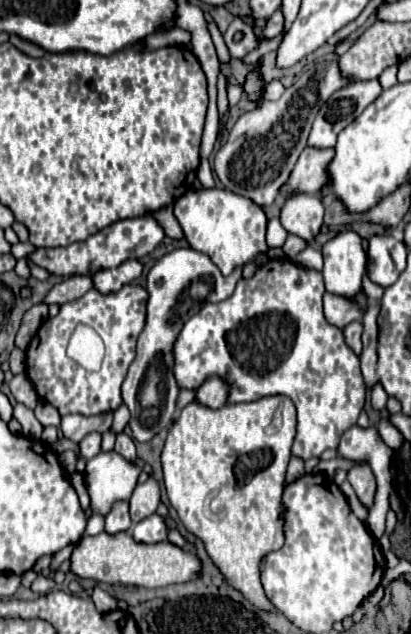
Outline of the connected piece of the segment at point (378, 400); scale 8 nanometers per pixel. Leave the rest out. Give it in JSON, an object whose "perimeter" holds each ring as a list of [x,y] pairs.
{"perimeter":[[[380,383],[375,384],[371,389],[371,403],[377,410],[382,410],[386,407],[388,395]]]}

